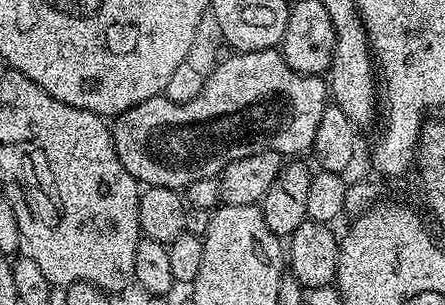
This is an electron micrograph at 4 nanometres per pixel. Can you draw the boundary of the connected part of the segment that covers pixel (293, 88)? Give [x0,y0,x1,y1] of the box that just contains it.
[111,48,329,190]

